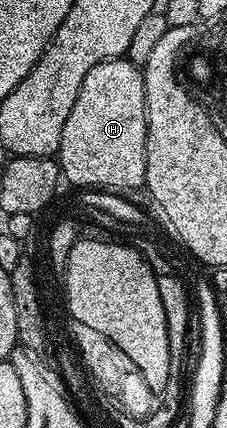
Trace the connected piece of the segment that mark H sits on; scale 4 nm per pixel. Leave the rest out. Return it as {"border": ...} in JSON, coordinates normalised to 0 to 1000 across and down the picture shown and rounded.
{"border":[[[493,133],[476,143],[432,147],[396,157],[379,173],[379,185],[361,185],[361,203],[344,213],[344,231],[326,231],[326,250],[308,259],[308,271],[291,276],[291,297],[273,297],[273,334],[256,360],[256,383],[286,425],[348,437],[419,437],[427,444],[564,446],[555,442],[599,442],[639,430],[643,409],[643,332],[652,332],[652,271],[643,269],[643,203],[634,201],[634,175],[621,154],[546,133]]]}

